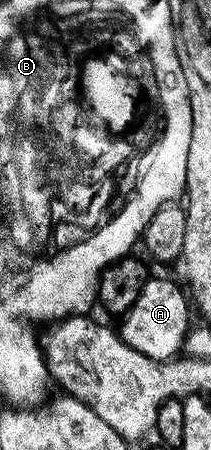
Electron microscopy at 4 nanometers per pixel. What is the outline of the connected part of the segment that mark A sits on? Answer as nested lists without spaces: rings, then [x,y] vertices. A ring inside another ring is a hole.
[[[147,277],[138,299],[131,304],[121,319],[123,322],[120,337],[132,348],[136,348],[138,352],[153,358],[156,362],[173,359],[179,353],[178,348],[180,350],[183,347],[192,322],[190,321],[192,306],[187,295],[184,292],[183,294],[176,283],[169,282],[166,278]]]

